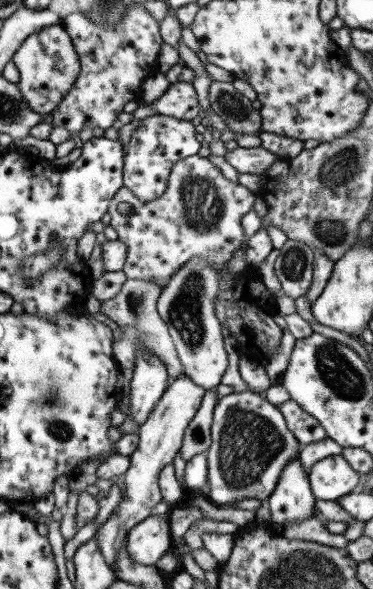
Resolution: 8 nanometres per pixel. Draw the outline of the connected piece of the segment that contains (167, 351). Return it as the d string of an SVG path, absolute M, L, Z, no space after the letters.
M126 279L113 298L99 303L99 313L102 313L110 321L114 321L118 325L118 329L121 329L121 339L119 338L111 343L111 356L118 370L116 385L118 391L122 391L122 399L127 399L129 395L129 381L133 374L135 349L137 349L135 339L165 365L168 383L171 383L176 376L183 373L183 365L178 359L167 325L162 321L156 309L156 302L160 292L161 287L152 283L152 281Z

